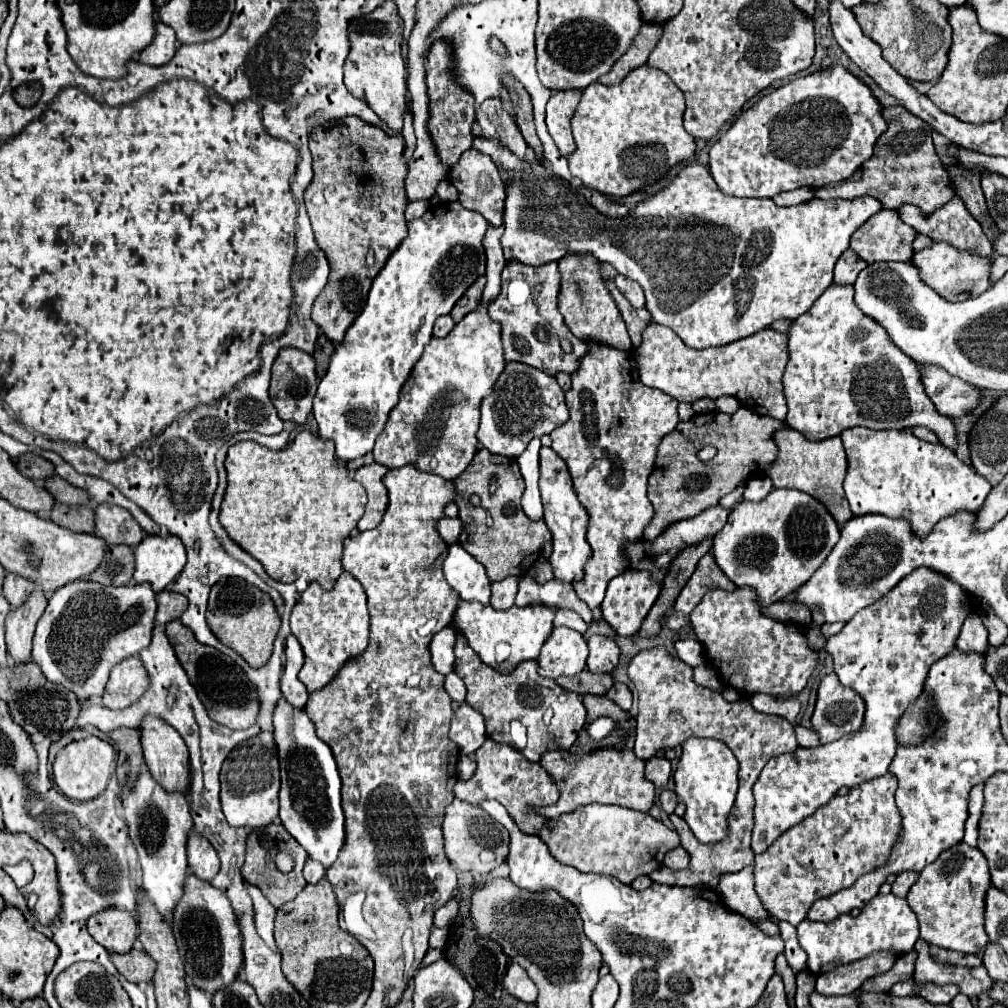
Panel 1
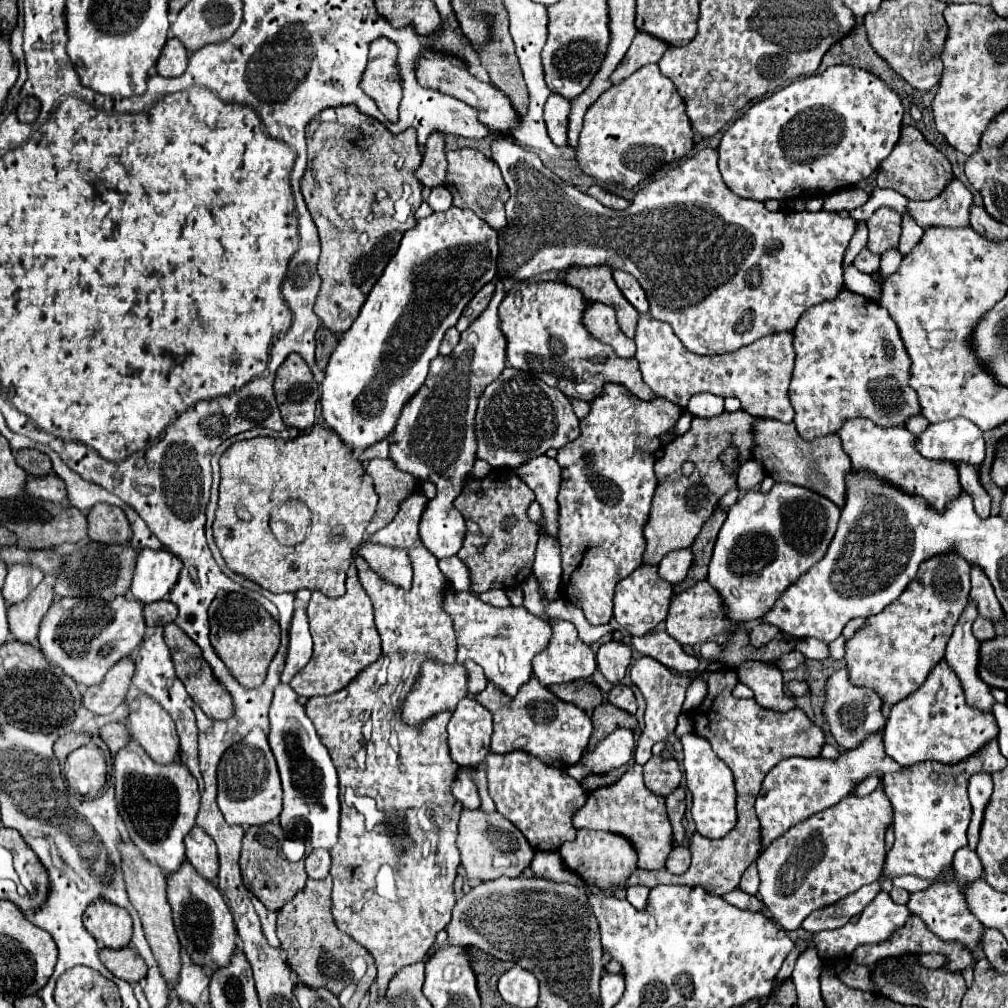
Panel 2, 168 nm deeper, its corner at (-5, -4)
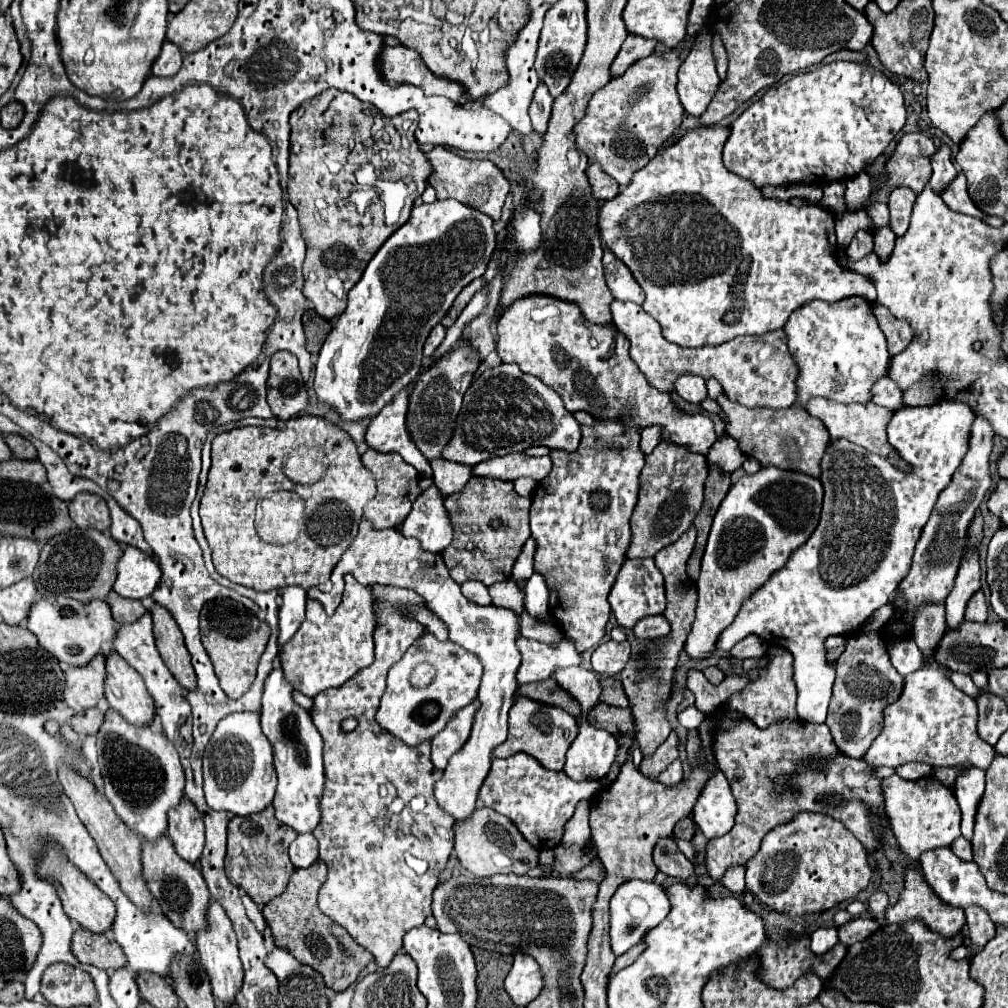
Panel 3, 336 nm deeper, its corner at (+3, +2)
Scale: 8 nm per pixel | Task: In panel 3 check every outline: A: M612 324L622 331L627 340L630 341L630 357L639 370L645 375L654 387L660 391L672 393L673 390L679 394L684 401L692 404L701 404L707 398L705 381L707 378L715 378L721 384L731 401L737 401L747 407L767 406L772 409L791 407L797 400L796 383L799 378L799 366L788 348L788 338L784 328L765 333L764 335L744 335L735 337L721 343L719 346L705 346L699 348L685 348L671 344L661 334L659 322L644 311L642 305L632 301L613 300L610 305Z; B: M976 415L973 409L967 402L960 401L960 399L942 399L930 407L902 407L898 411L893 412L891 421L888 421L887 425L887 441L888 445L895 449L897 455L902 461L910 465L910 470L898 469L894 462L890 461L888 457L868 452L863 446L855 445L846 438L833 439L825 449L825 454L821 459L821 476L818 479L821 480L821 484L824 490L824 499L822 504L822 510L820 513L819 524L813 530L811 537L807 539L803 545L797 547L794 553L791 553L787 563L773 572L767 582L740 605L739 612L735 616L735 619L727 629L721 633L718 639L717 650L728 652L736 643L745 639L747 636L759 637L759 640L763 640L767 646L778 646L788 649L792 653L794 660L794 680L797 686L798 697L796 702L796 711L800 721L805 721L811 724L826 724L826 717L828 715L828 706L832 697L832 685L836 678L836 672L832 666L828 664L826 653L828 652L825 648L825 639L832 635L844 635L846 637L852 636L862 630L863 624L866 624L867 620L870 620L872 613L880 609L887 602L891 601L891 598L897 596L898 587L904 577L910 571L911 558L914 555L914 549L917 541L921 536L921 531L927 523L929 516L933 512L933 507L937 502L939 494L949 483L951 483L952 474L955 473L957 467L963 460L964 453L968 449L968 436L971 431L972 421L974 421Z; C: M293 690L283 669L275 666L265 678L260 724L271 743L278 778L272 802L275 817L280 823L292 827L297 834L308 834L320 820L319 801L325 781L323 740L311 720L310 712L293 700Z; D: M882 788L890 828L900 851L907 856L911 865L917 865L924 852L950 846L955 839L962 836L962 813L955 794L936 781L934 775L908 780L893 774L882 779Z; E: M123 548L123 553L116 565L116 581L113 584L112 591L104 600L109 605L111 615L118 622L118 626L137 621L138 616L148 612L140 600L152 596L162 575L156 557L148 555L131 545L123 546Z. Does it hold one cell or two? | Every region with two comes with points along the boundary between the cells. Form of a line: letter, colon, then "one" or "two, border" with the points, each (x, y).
A: two, border (706, 379), (699, 374), (686, 373), (673, 383), (674, 389)
B: one
C: one
D: one
E: two, border (112, 591), (114, 590), (121, 596), (139, 600)

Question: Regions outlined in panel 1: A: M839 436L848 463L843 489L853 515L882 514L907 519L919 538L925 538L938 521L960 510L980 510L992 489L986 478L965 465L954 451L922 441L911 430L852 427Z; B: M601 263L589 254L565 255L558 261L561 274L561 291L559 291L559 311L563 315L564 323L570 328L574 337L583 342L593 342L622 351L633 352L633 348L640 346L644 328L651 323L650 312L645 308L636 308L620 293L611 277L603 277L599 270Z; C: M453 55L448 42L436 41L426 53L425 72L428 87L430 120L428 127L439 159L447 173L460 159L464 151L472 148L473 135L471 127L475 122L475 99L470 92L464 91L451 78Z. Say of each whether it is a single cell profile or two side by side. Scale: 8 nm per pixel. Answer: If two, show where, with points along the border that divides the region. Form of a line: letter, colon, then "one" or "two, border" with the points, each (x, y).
A: one
B: two, border (603, 277), (604, 286), (613, 298), (613, 302), (625, 324), (633, 347)
C: one

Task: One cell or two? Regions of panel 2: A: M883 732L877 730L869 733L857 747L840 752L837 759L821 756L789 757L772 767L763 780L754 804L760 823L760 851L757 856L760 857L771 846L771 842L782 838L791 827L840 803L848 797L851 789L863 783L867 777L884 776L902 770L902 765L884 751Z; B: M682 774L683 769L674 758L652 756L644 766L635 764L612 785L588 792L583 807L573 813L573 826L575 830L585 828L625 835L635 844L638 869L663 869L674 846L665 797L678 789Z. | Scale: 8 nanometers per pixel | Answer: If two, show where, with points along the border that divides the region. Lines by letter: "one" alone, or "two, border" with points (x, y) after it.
A: one
B: two, border (644, 766), (644, 783), (653, 792), (664, 797)

